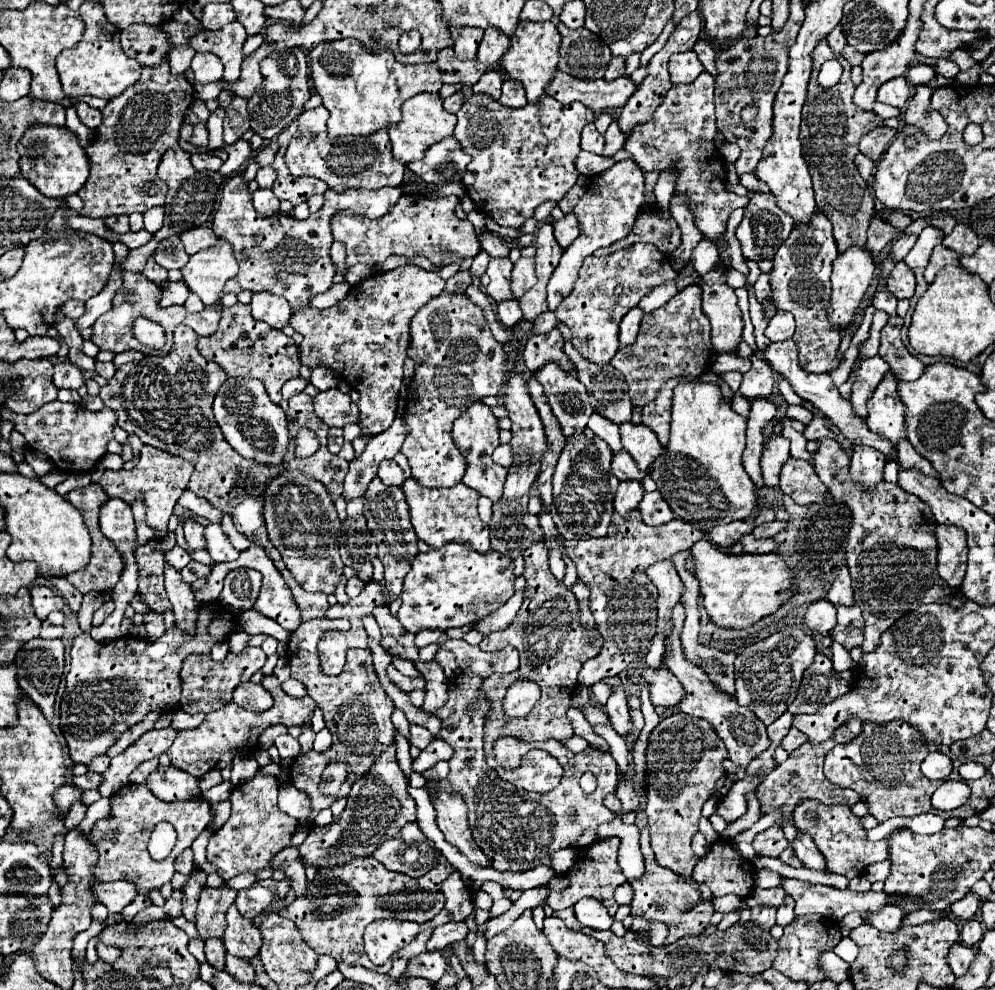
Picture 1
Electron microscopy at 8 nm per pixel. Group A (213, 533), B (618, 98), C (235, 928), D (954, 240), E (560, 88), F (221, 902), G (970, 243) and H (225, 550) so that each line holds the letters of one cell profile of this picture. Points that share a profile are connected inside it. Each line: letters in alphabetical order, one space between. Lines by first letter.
A H
B E
C
D G
F

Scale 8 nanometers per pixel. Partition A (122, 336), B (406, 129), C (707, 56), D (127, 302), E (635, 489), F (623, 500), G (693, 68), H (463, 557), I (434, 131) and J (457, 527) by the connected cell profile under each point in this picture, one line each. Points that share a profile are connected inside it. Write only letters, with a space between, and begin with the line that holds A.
A D
B I
C
E F
G
H
J

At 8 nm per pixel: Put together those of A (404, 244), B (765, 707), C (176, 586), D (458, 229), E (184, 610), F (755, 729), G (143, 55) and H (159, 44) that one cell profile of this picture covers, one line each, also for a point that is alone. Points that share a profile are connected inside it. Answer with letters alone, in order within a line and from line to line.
A D
B
C E
F
G H

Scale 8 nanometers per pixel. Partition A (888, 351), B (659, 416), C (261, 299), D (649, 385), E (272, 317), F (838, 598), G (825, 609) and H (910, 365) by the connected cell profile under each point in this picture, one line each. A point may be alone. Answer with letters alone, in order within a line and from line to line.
A H
B
C E
D
F
G

